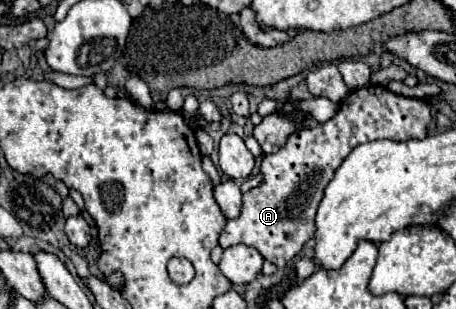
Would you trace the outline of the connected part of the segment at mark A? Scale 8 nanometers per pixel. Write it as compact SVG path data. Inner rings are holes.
M364 86L358 90L352 90L340 104L340 110L336 112L334 118L328 122L316 126L316 128L306 128L296 134L292 134L276 154L264 154L262 164L260 164L260 174L264 182L248 192L242 194L242 208L240 216L234 220L226 222L226 228L220 234L220 246L228 248L234 244L246 244L256 248L266 260L276 264L278 268L284 268L288 260L292 260L302 246L314 238L314 216L316 208L322 200L326 184L332 180L334 170L342 164L342 160L350 154L354 146L360 146L364 142L372 140L424 140L426 138L426 128L432 122L430 116L430 104L426 100L418 98L404 98L394 92L390 92L384 86Z

